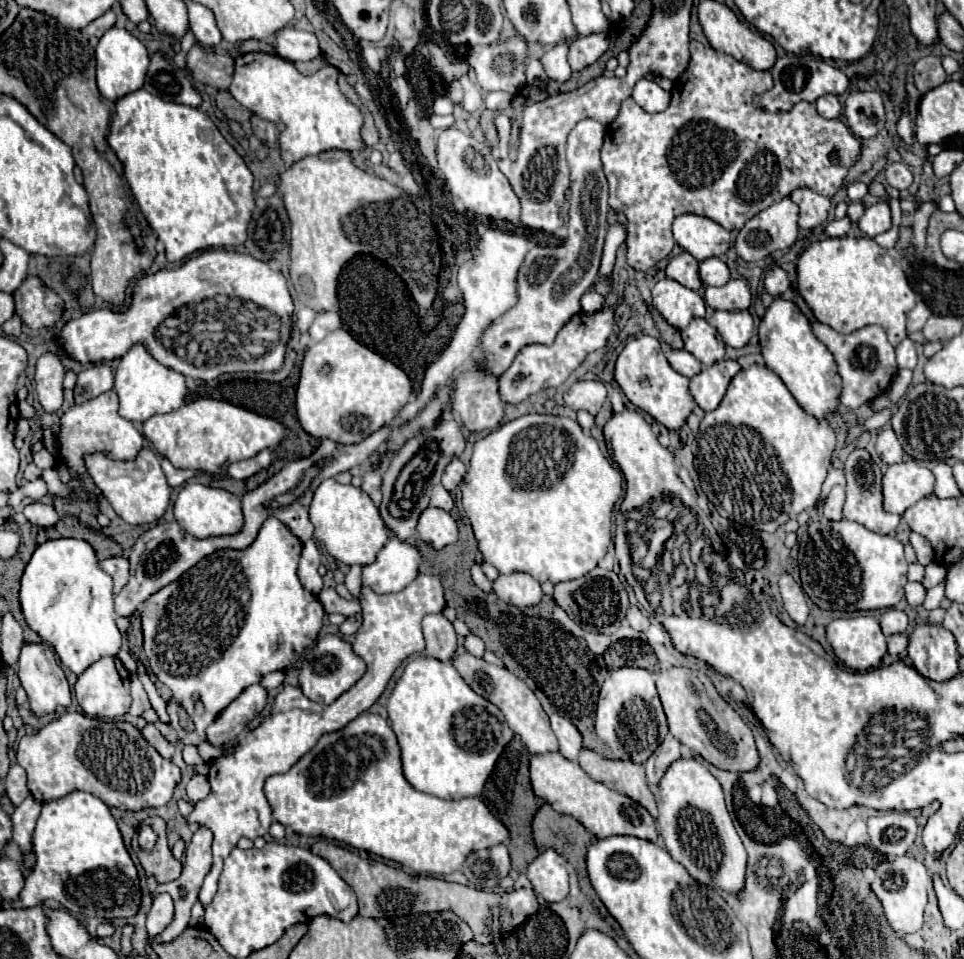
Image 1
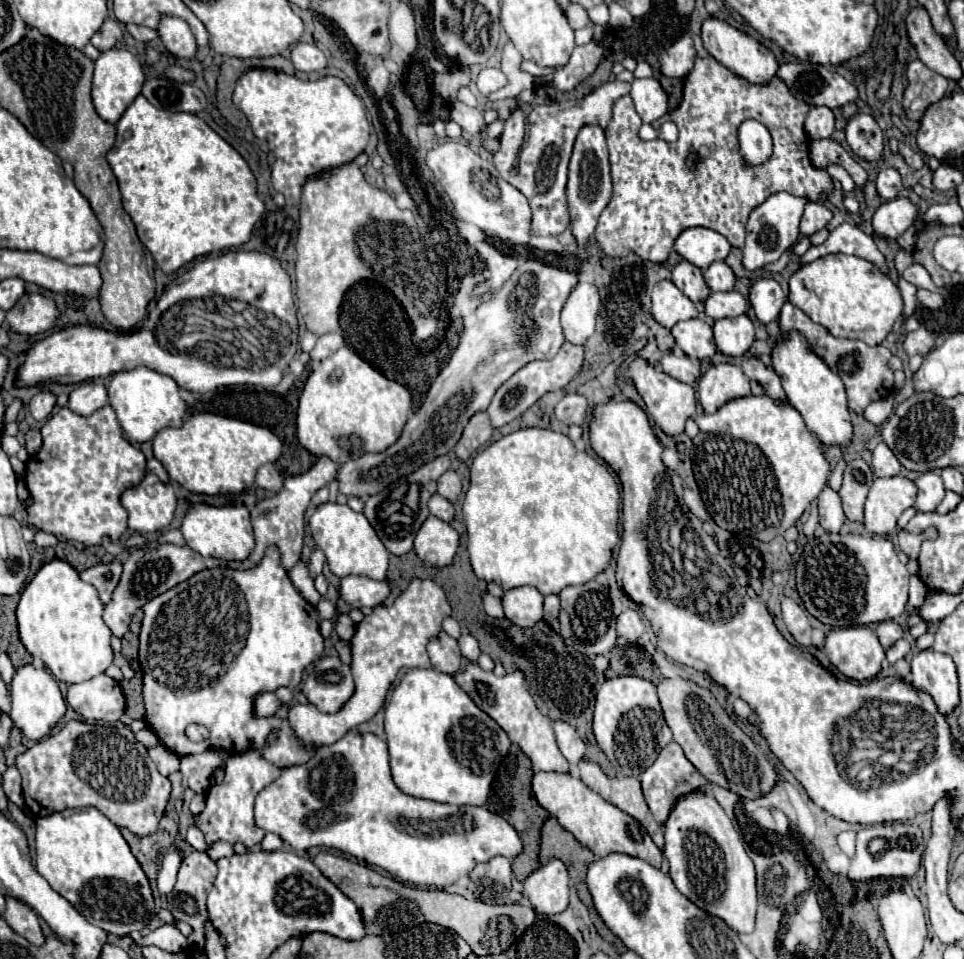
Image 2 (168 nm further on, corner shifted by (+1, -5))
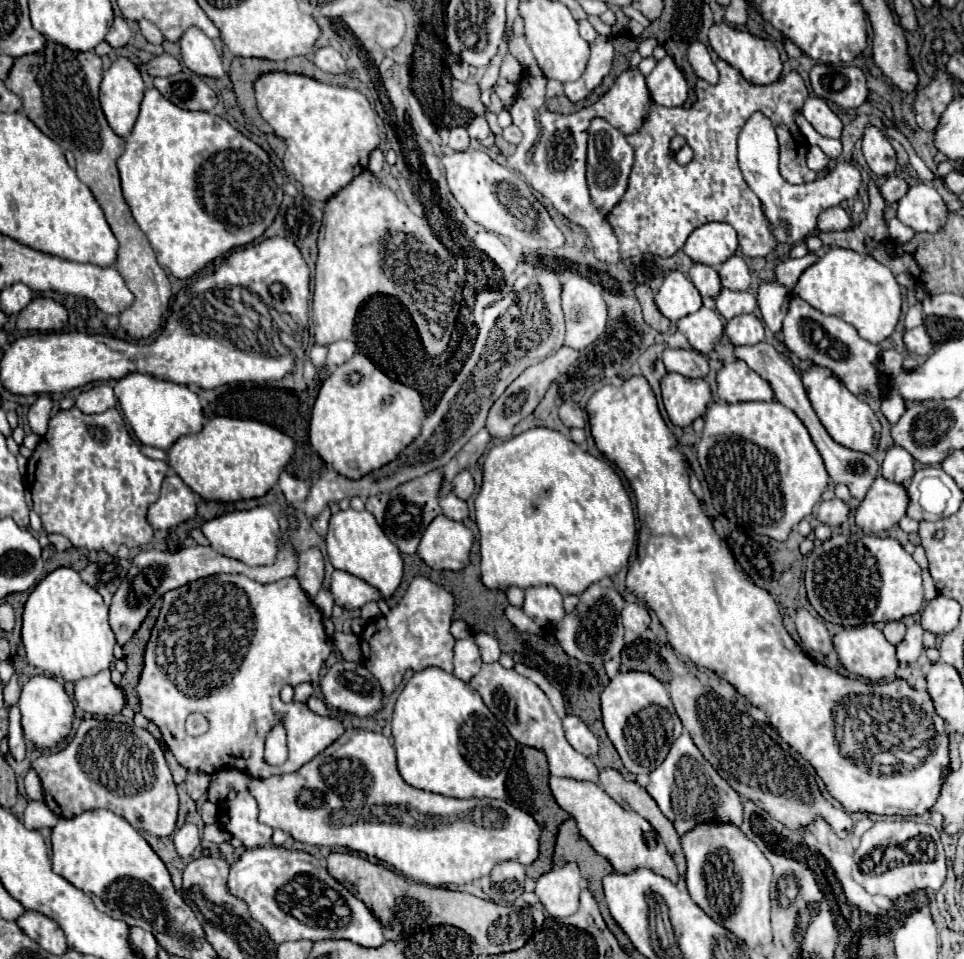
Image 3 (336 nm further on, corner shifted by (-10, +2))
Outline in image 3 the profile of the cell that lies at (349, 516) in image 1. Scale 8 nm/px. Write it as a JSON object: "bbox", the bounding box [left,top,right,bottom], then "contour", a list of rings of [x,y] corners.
{"bbox":[326,510,404,598],"contour":[[[338,510],[330,518],[330,530],[326,536],[326,552],[336,570],[350,572],[374,588],[378,588],[382,598],[392,596],[403,578],[404,563],[400,550],[388,540],[384,530],[378,526],[376,518],[368,510]]]}

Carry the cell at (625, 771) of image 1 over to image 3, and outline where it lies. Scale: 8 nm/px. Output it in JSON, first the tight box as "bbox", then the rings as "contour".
{"bbox":[598,768,686,876],"contour":[[[614,768],[600,770],[598,784],[620,806],[638,812],[642,818],[646,818],[654,826],[654,830],[660,834],[662,842],[666,844],[668,852],[672,854],[680,876],[684,876],[686,874],[686,862],[684,862],[684,854],[682,854],[682,848],[680,848],[680,836],[674,830],[672,822],[660,812],[658,804],[652,800],[652,796],[648,796],[646,788],[642,788],[638,782],[624,780],[622,774],[618,770],[614,770]]]}

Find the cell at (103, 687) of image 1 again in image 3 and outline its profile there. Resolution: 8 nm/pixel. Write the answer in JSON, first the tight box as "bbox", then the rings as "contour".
{"bbox":[74,670,126,716],"contour":[[[102,670],[96,676],[78,680],[74,698],[84,712],[94,716],[120,714],[126,706],[124,692],[110,680],[110,670]]]}

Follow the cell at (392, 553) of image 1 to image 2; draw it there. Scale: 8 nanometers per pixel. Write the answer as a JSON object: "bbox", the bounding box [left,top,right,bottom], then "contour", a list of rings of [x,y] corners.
{"bbox":[339,577,389,607],"contour":[[[345,577],[339,583],[339,595],[349,607],[377,607],[389,595],[389,583],[367,577]]]}

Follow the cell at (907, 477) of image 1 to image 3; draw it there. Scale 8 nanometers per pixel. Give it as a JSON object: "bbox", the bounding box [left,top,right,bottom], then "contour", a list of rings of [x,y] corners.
{"bbox":[856,476,910,534],"contour":[[[878,476],[856,510],[856,524],[872,534],[890,530],[906,514],[908,502],[910,498],[904,484]]]}

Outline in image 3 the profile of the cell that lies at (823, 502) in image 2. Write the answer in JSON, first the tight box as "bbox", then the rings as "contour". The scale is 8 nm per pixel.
{"bbox":[818,498,850,526],"contour":[[[840,498],[826,500],[818,508],[818,520],[824,522],[824,524],[828,524],[828,526],[840,526],[840,524],[844,524],[848,520],[848,514],[850,514],[850,508]]]}

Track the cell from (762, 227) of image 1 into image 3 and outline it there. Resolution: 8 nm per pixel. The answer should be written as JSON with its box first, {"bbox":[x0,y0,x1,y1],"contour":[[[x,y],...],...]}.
{"bbox":[738,112,862,244],"contour":[[[754,112],[744,124],[738,138],[740,170],[748,186],[762,202],[762,210],[770,222],[774,240],[778,244],[798,244],[816,230],[816,218],[822,210],[830,206],[838,206],[842,200],[850,200],[858,194],[858,188],[862,186],[862,178],[856,166],[848,162],[838,162],[838,166],[824,178],[800,186],[788,184],[778,172],[778,152],[780,152],[780,144],[778,144],[774,124],[762,112]]]}

